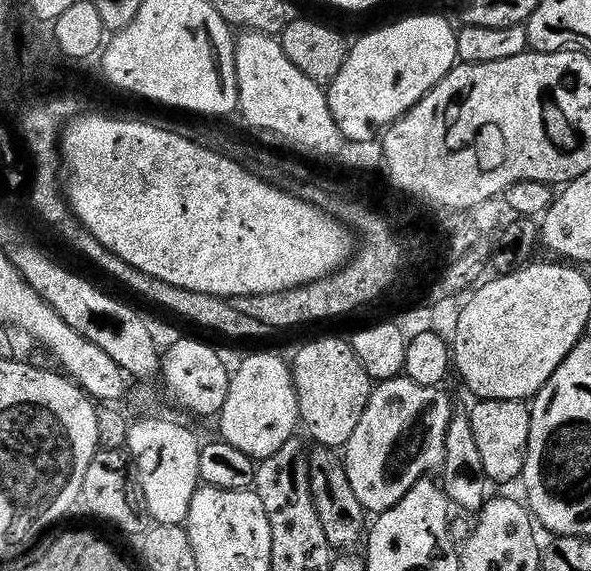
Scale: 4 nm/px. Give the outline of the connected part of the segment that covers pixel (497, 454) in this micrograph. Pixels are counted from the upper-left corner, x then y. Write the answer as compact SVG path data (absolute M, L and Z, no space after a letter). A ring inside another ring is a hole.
M484 398L474 403L476 406L469 410L473 424L473 436L477 439L477 452L481 452L481 461L485 464L485 472L492 483L511 482L520 477L523 465L527 459L527 445L531 431L531 408L527 402L517 400L489 400Z

